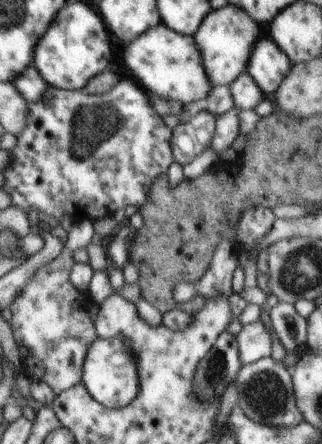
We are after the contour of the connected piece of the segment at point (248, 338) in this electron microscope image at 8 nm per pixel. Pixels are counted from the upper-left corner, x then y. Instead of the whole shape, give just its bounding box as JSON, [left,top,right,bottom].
[236,320,272,365]

